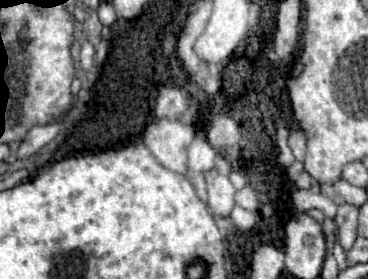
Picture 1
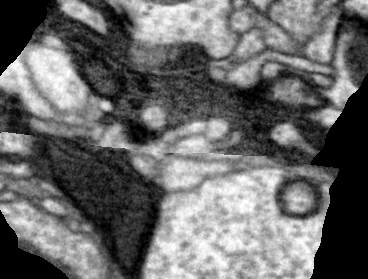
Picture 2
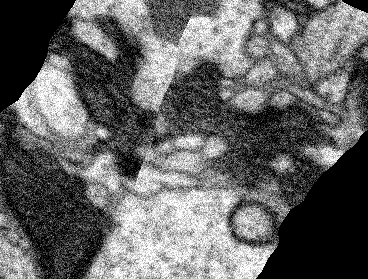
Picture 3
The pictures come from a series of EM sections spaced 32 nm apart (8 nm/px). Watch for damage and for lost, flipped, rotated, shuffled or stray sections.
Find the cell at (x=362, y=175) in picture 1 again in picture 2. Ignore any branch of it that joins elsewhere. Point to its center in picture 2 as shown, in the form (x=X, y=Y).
(x=241, y=21)

